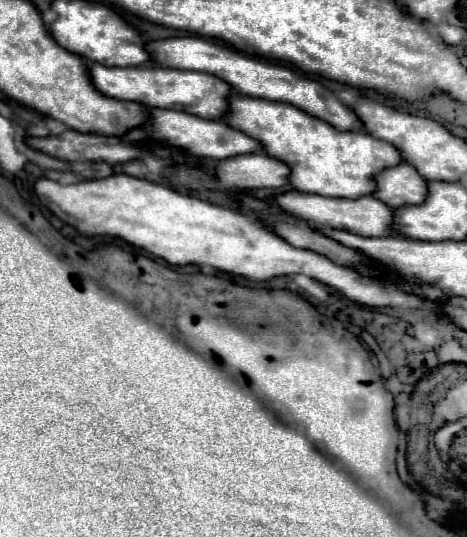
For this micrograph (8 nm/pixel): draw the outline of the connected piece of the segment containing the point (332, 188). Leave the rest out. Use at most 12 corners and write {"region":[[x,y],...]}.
{"region":[[231,96],[223,120],[305,194],[357,200],[405,162],[363,130]]}

